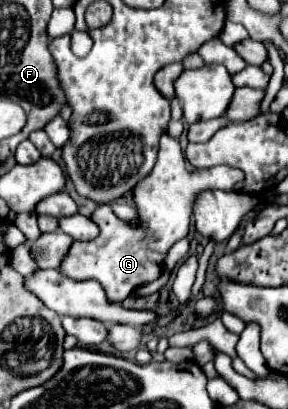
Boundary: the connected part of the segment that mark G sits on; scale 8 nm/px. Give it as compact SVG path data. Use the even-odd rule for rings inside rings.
M167 131L161 135L161 147L155 169L133 189L133 199L141 215L141 223L131 227L111 213L109 205L99 205L91 219L99 227L99 235L93 241L73 241L63 257L59 271L73 281L95 279L103 285L107 299L113 303L129 297L139 285L159 277L163 259L173 243L183 239L189 231L189 219L195 199L207 189L219 189L225 193L235 191L235 183L243 179L243 171L235 167L209 167L201 171L187 171L185 159L179 147L179 139Z

